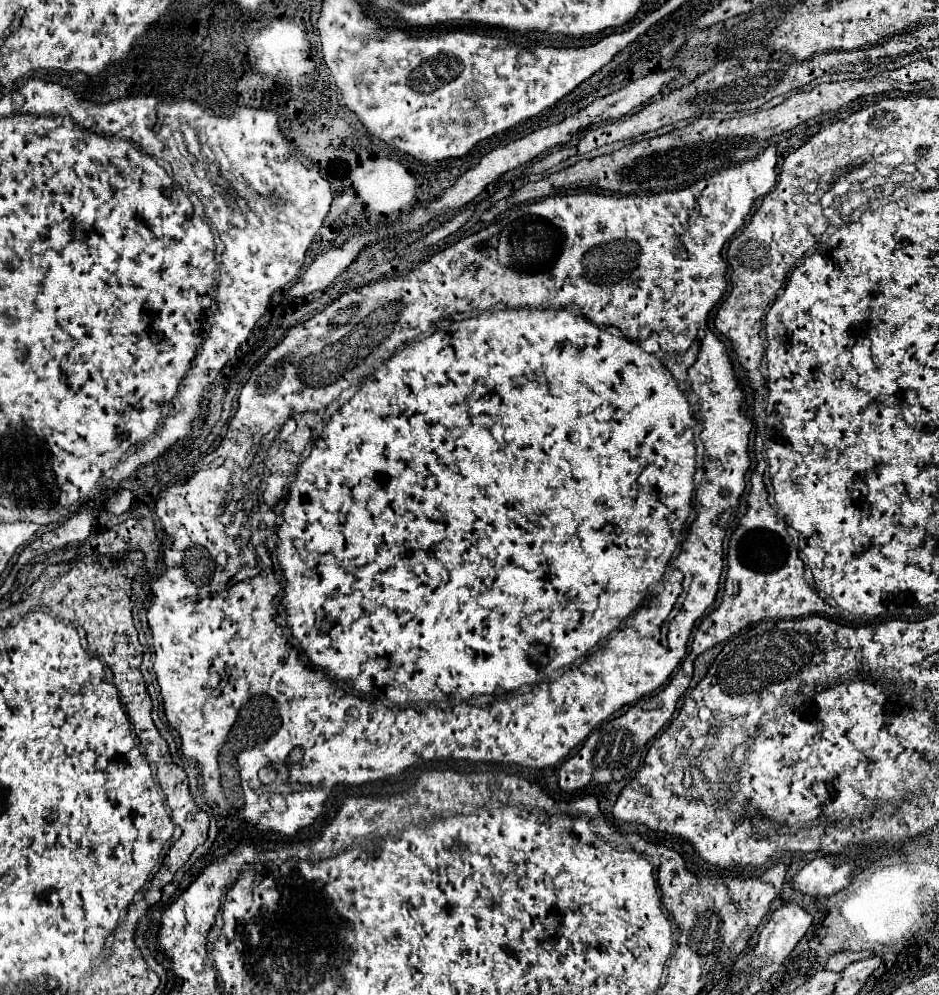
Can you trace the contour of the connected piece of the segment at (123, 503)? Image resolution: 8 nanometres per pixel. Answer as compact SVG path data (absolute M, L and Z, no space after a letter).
M118 491L108 499L108 511L112 511L114 515L122 515L124 511L128 511L132 503L132 493L130 491Z

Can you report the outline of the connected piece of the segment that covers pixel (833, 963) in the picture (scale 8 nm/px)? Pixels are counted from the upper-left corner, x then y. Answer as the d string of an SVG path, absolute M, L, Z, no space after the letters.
M842 951L842 953L834 953L834 955L830 955L830 959L828 959L824 969L828 969L828 971L842 971L846 965L850 965L854 961L860 961L860 959L866 959L870 955L872 955L870 951L858 951L858 953Z

